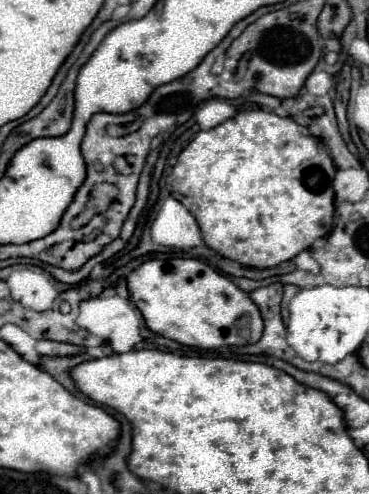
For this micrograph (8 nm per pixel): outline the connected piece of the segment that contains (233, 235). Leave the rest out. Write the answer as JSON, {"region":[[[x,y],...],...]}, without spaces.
{"region":[[[253,109],[241,111],[209,131],[201,131],[179,153],[171,173],[171,193],[195,215],[207,247],[227,259],[265,269],[293,259],[333,229],[333,177],[333,159],[319,137],[311,135],[307,127],[295,123],[291,117]]]}

